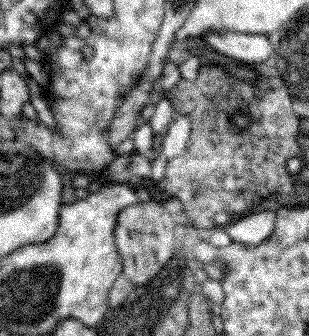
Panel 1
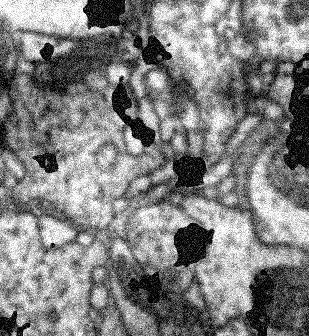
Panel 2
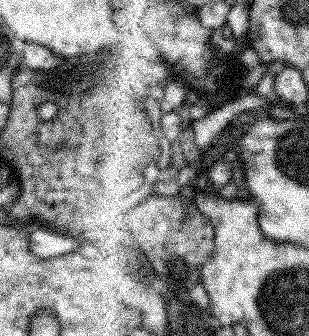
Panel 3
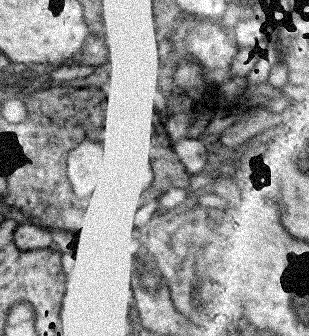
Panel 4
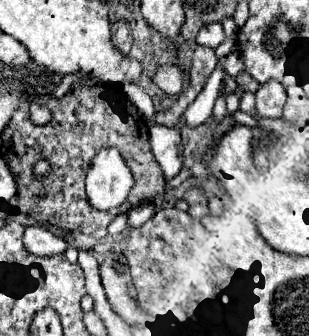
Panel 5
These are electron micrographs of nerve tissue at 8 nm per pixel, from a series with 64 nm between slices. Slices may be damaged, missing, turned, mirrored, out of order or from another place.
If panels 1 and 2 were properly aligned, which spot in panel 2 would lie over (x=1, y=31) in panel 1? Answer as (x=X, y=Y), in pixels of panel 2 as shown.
(x=293, y=36)

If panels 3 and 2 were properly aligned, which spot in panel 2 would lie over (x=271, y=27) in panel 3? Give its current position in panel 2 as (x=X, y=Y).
(x=268, y=31)

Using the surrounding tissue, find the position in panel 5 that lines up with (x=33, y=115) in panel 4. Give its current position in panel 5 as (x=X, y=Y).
(x=58, y=118)

